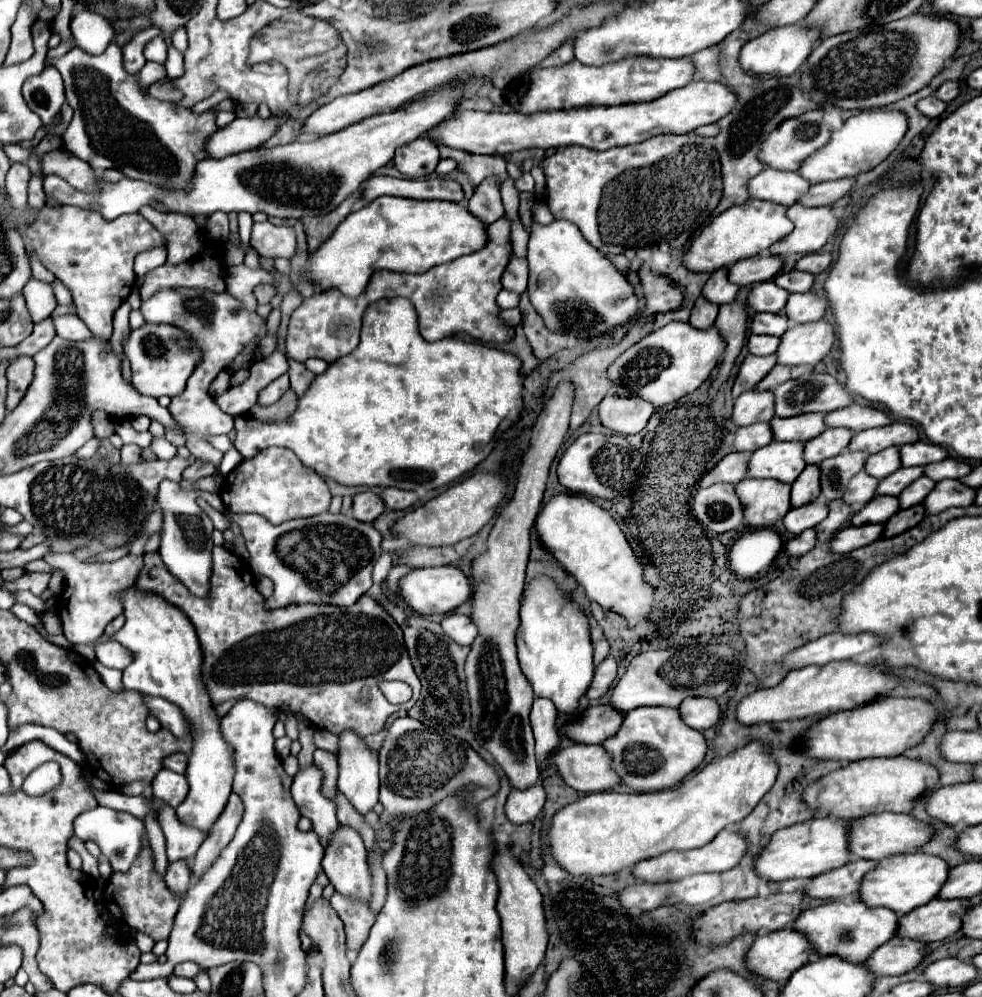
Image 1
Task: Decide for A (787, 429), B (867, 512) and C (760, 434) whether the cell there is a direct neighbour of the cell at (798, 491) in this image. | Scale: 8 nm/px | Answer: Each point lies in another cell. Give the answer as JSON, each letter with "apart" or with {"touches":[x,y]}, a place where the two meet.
{"A":"apart","B":"apart","C":"apart"}

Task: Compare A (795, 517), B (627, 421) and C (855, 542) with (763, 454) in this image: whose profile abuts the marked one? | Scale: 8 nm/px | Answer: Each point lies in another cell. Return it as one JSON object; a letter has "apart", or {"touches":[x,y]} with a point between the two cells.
{"A":"apart","B":"apart","C":"apart"}

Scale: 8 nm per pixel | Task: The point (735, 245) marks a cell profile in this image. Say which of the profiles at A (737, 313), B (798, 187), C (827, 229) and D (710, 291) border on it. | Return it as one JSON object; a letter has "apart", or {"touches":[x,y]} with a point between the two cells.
{"A":"apart","B":{"touches":[769,201]},"C":{"touches":[784,235]},"D":{"touches":[717,269]}}

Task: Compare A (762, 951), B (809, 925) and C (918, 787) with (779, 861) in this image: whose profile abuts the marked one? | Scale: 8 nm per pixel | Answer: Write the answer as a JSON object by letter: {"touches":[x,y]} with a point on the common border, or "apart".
{"A":"apart","B":"apart","C":{"touches":[833,817]}}

